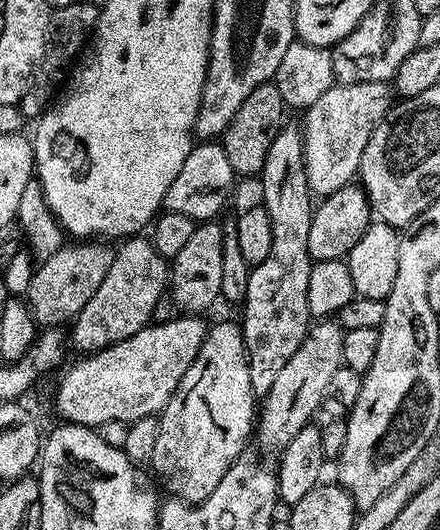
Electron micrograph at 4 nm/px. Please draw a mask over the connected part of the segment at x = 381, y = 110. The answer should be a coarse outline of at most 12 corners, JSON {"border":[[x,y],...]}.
{"border":[[389,82],[334,84],[304,111],[310,191],[358,177]]}

